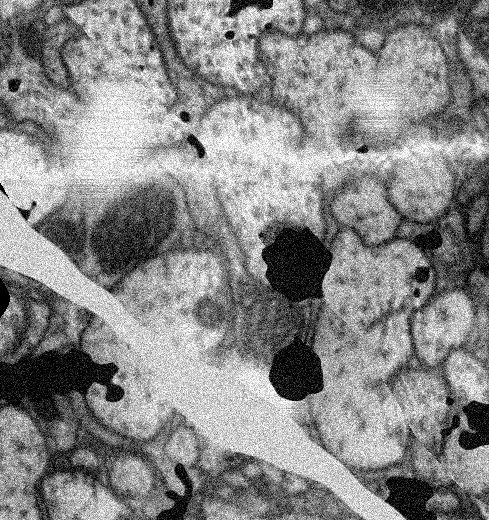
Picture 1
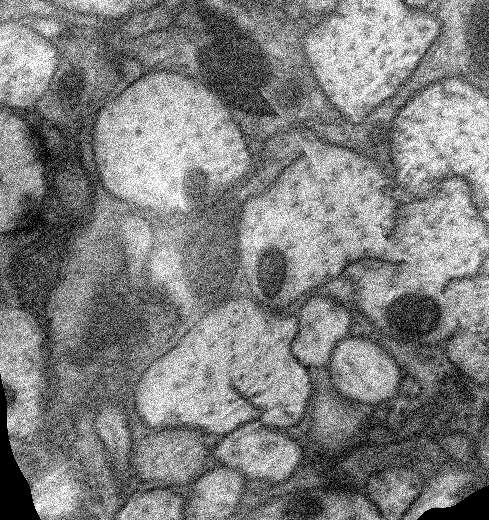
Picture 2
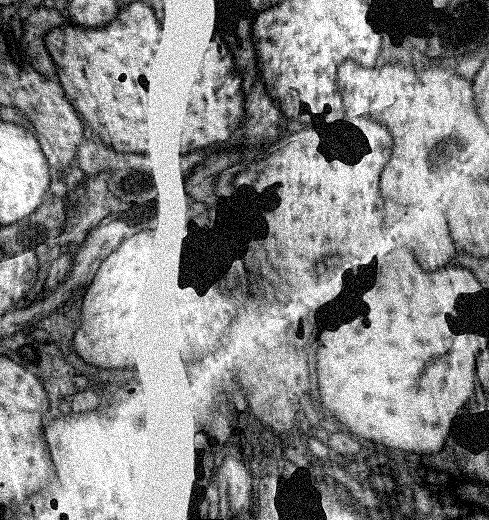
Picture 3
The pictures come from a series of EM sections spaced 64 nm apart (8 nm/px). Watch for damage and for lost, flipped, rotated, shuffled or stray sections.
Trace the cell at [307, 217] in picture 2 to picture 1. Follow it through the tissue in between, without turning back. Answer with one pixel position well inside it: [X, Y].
[257, 178]

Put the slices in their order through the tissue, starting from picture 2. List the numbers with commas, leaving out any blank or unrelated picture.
2, 1, 3

